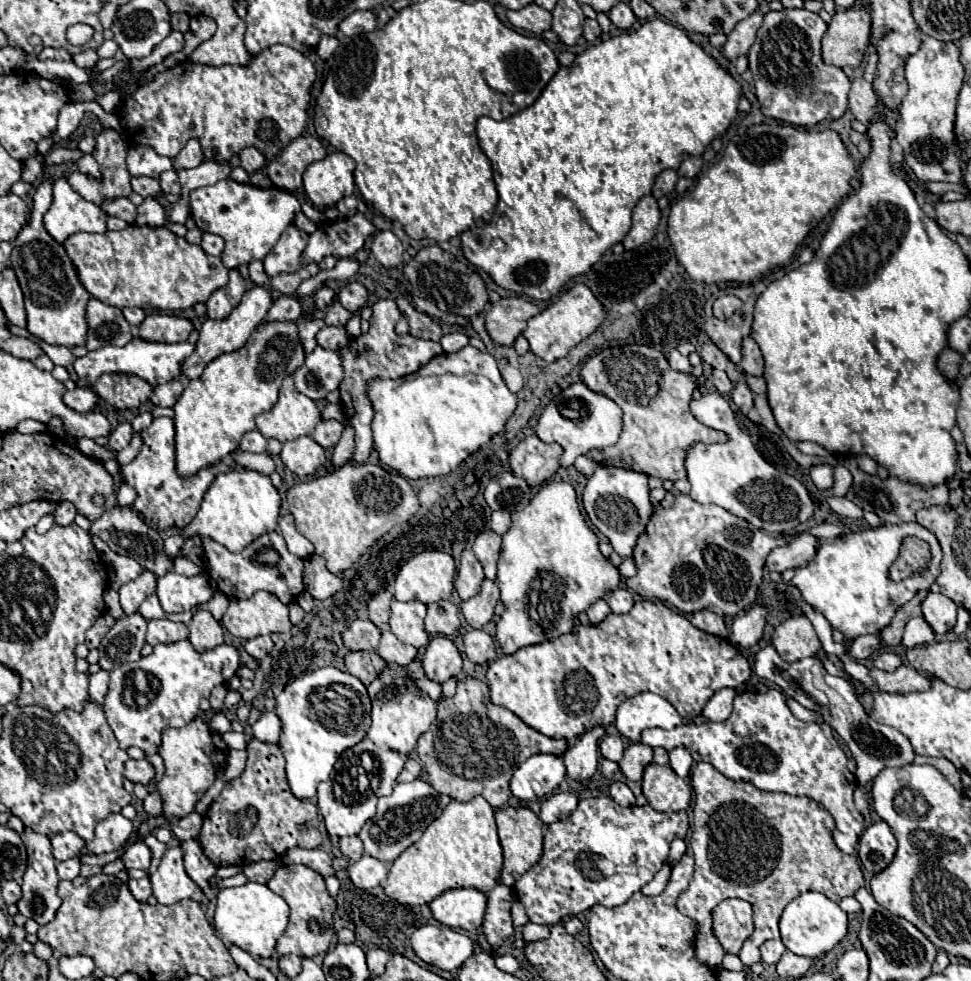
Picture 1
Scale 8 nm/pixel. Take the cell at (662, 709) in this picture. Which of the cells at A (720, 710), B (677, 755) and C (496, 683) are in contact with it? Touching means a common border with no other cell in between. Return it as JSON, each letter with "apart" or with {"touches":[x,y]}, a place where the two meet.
{"A":"apart","B":"apart","C":{"touches":[652,693]}}

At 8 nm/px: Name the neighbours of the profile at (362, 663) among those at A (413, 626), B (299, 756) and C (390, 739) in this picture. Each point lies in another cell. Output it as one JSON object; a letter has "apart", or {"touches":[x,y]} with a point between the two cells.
{"A":"apart","B":{"touches":[356,677]},"C":{"touches":[376,676]}}

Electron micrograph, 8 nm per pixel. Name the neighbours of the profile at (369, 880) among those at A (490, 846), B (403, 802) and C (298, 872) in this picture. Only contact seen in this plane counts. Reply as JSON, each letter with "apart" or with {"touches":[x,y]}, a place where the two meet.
{"A":{"touches":[387,875]},"B":{"touches":[376,858]},"C":"apart"}

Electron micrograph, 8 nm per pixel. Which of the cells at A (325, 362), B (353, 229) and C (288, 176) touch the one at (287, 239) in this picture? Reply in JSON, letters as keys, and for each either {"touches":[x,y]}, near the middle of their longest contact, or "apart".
{"A":"apart","B":{"touches":[304,250]},"C":"apart"}

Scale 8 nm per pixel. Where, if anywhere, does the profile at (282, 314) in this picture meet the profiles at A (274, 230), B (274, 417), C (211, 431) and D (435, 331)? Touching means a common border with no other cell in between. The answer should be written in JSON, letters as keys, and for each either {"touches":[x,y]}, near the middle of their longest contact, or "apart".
{"A":"apart","B":"apart","C":{"touches":[280,321]},"D":"apart"}

